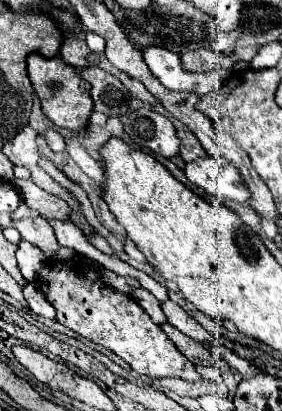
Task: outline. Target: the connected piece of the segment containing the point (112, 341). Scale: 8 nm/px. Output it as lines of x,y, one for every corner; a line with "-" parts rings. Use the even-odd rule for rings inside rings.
50,260
40,270
36,286
42,290
46,300
56,308
58,312
56,320
60,324
116,352
138,374
144,374
148,378
182,378
188,382
202,380
196,368
188,364
184,356
180,356
172,340
168,340
168,336
160,332
160,326
152,322
152,318
140,308
140,304
134,298
108,288
100,280
100,274
93,268
85,265
83,267
78,262
75,267
71,263
-
174,362
178,366
174,366

